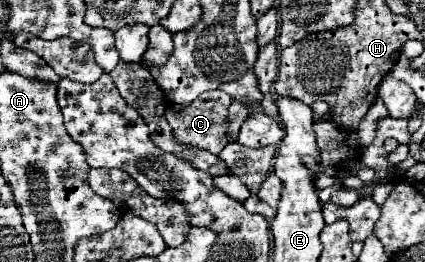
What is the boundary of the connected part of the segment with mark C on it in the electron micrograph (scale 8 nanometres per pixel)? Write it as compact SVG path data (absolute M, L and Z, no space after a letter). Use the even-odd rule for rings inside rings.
M206 91L202 93L194 103L186 105L186 107L178 107L178 105L170 105L164 111L166 121L170 123L176 139L184 145L198 145L200 149L206 149L214 155L220 155L220 151L224 149L224 145L228 145L232 139L228 137L228 107L232 103L232 97L224 91Z

